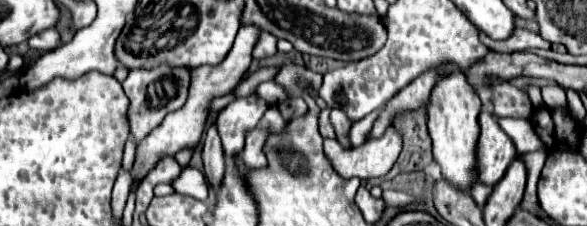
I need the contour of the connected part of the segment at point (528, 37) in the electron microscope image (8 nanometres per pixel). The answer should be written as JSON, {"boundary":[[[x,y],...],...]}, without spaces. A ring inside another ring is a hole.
{"boundary":[[[514,28],[512,36],[506,40],[492,40],[484,32],[478,32],[478,36],[480,36],[482,44],[486,44],[494,52],[516,52],[516,50],[524,50],[524,48],[546,48],[546,50],[550,50],[550,42],[542,40],[540,34],[534,34],[534,32],[524,30],[524,28]]]}

